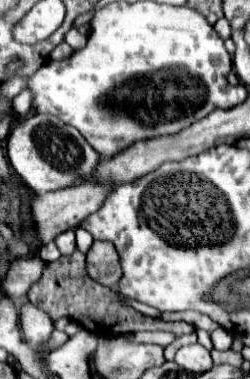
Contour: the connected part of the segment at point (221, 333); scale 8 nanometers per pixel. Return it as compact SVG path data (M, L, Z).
M217 328L217 330L211 332L211 342L213 342L213 346L215 346L217 350L227 350L227 348L231 348L233 336L227 334L223 328Z

